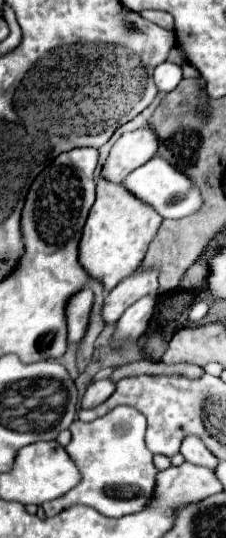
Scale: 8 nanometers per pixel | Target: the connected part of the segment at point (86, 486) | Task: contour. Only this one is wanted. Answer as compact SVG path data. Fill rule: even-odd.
M120 405L92 423L82 423L76 419L70 425L70 433L72 441L66 445L66 453L76 463L82 479L66 495L42 503L44 513L52 517L76 503L94 507L106 517L122 517L126 513L144 509L150 501L150 491L158 473L152 463L152 453L144 445L146 417L142 417L142 413L138 413L134 407Z

